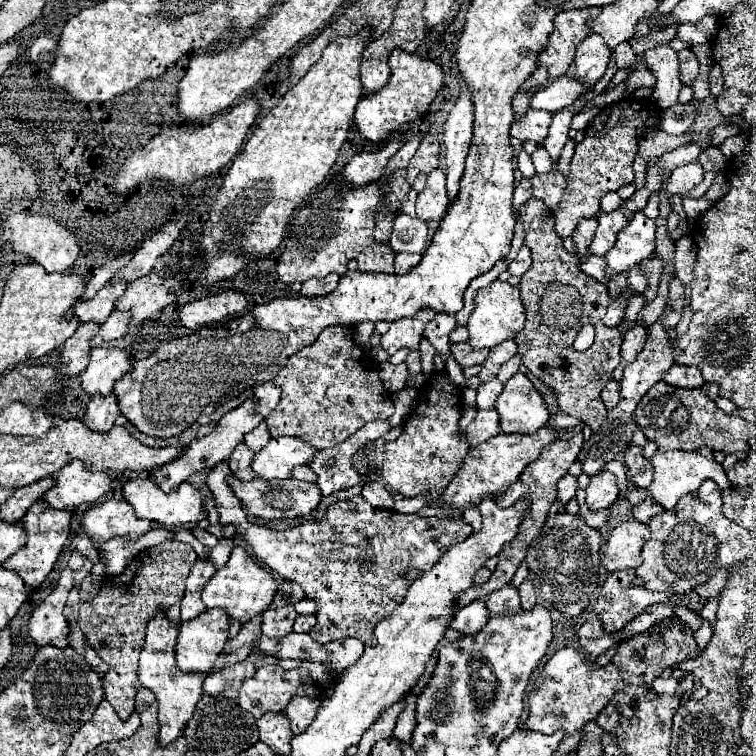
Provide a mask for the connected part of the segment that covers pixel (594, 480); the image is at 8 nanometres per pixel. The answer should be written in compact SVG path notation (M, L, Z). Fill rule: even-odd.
M600 472L590 478L590 484L586 488L586 506L590 510L602 510L608 508L616 498L620 490L616 484L616 476L612 472Z

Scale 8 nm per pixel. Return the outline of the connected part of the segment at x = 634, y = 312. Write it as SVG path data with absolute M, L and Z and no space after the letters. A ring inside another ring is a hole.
M636 294L630 298L630 304L628 304L626 311L626 326L620 326L622 332L626 332L626 328L630 330L630 328L636 324L636 316L638 316L638 312L644 308L645 302L644 294Z

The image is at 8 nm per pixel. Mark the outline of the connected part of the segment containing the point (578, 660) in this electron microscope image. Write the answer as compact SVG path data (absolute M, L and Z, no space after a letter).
M562 648L548 660L528 694L530 714L526 718L526 726L542 734L554 734L562 728L566 732L564 740L570 740L570 736L578 734L586 722L596 720L598 712L606 706L606 700L612 700L612 696L622 688L624 682L612 662L598 666L586 652L578 648Z

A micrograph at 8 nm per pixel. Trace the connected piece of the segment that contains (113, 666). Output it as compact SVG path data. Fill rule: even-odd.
M166 540L144 550L120 576L110 576L92 602L80 602L80 628L88 644L110 666L102 678L104 692L120 720L128 720L128 716L134 712L134 696L140 690L138 654L144 644L146 624L160 608L170 608L182 600L184 582L196 558L198 556L190 544Z

